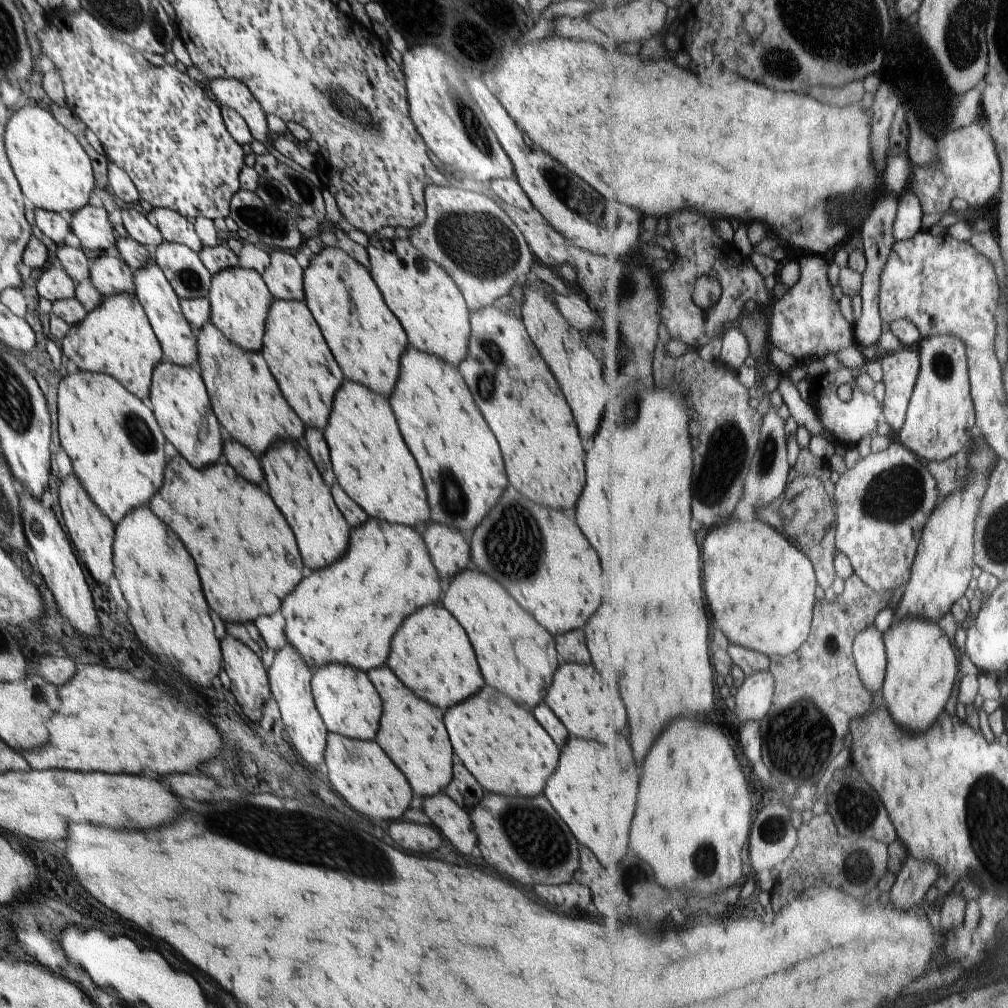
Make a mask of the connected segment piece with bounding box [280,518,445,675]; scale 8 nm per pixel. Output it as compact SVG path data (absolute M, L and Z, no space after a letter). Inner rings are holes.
M374 518L366 520L364 526L351 529L346 556L340 558L340 562L334 562L324 570L314 570L284 598L280 610L286 618L285 638L310 666L312 675L321 666L334 662L348 664L366 673L386 665L390 654L390 640L400 628L402 620L414 610L436 605L445 589L445 581L430 562L420 528L422 526L416 528L418 532L414 532L414 528L408 526L388 524Z

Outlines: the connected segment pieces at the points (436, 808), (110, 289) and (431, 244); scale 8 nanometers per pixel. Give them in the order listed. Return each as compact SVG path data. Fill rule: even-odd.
M445 791L423 797L422 804L431 824L450 842L454 842L458 850L468 854L477 846L477 834L469 812L458 806Z
M98 256L90 264L89 271L92 286L95 286L103 297L134 293L133 270L128 268L128 264L120 260L120 257Z
M426 186L424 224L408 230L408 239L426 258L440 264L448 276L458 285L470 312L501 303L513 289L524 284L532 276L531 266L535 264L534 254L520 229L508 218L500 205L482 192L448 186Z

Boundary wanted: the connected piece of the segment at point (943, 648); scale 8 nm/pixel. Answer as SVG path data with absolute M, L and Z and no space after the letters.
M922 615L902 617L886 633L889 652L889 673L883 689L885 703L896 720L912 730L928 731L942 716L952 700L960 675L960 658L954 640L936 620Z

